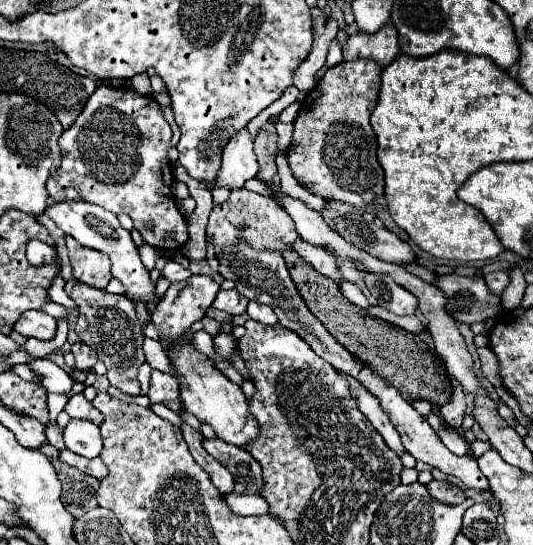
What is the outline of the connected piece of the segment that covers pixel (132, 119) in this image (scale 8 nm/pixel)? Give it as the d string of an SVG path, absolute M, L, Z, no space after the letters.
M98 87L80 117L72 123L68 131L60 137L62 165L48 179L48 195L54 203L62 201L86 201L102 205L112 213L126 213L134 221L134 229L140 231L142 239L158 249L172 251L186 243L188 227L186 219L180 215L174 197L172 197L172 165L168 159L172 129L166 123L160 105L150 95L140 95L130 87Z

